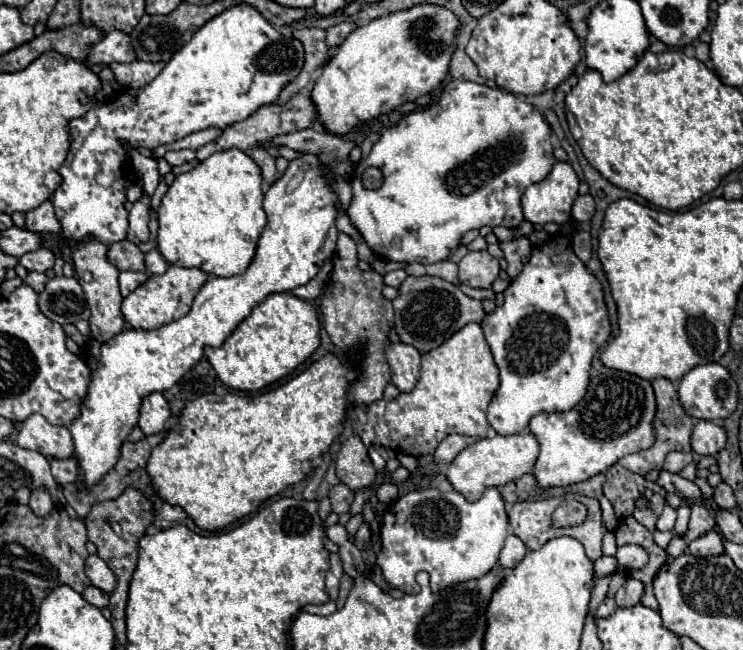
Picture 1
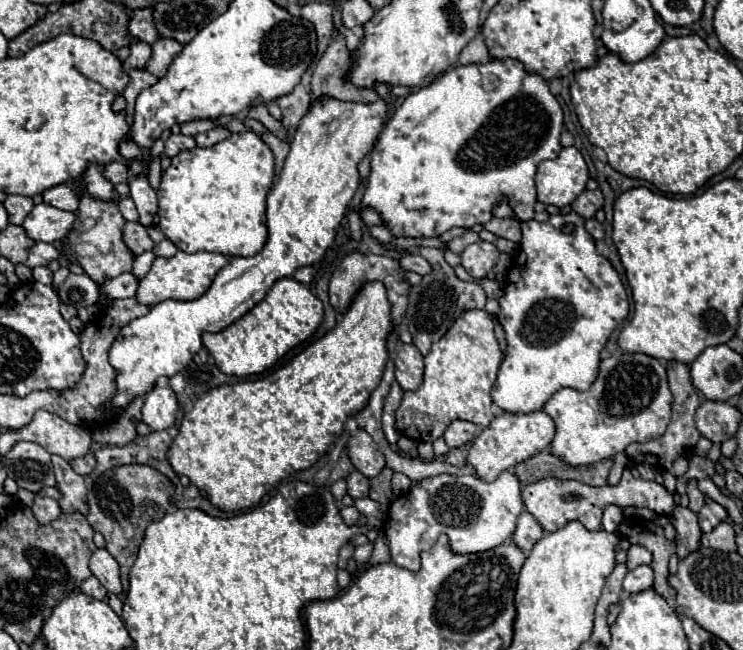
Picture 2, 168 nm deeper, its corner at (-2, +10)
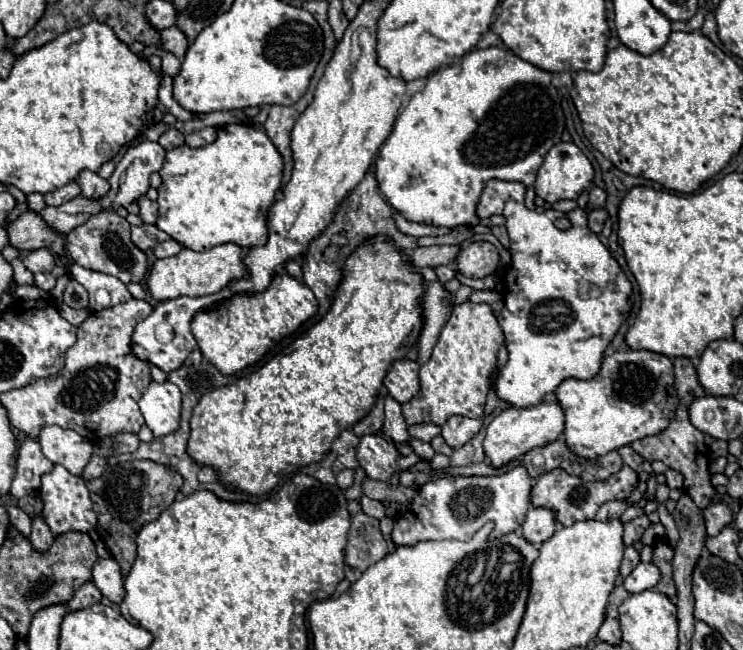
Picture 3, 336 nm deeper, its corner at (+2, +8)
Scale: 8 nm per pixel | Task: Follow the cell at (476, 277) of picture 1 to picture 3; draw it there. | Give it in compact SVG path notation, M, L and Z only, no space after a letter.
M474 242L464 248L458 258L458 272L468 278L484 278L498 266L498 250L490 242Z

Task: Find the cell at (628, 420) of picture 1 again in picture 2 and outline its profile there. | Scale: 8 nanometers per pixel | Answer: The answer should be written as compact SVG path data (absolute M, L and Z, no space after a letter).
M630 352L612 354L612 356L608 356L608 358L604 358L604 360L600 362L598 378L596 378L596 382L592 384L590 390L580 392L580 390L574 390L574 388L562 388L562 390L558 390L558 392L546 402L544 412L550 414L550 416L554 418L554 422L556 422L556 436L554 436L552 444L550 444L550 452L552 452L552 454L558 454L560 458L564 458L564 460L566 460L568 464L572 464L572 466L590 466L590 464L596 464L596 462L600 462L600 460L612 458L612 456L618 454L618 452L624 452L624 448L626 448L628 444L632 444L632 442L648 442L648 440L654 440L654 438L658 438L660 434L664 434L664 430L666 430L666 426L668 426L668 422L670 422L670 416L672 416L672 392L668 390L666 368L664 368L664 364L662 364L660 360L656 360L656 358L652 358L652 356L646 356L646 354L630 354Z

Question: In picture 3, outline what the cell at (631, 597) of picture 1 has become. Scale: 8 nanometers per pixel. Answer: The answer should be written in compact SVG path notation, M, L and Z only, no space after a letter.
M650 562L650 564L638 564L630 576L624 580L624 588L634 594L634 592L644 592L644 590L650 590L658 584L660 580L660 570Z

